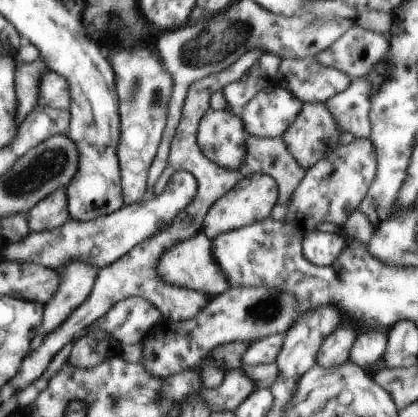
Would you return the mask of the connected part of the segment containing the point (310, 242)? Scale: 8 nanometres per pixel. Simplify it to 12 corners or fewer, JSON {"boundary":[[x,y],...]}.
{"boundary":[[304,234],[304,254],[317,266],[334,265],[346,240],[338,234]]}

